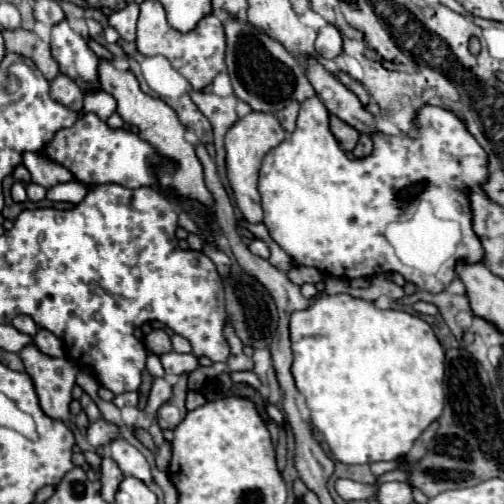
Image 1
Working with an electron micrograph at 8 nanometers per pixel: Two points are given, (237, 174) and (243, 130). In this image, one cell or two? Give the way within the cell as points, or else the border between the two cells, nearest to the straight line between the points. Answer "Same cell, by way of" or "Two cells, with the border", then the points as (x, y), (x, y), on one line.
Same cell, by way of (234, 152)

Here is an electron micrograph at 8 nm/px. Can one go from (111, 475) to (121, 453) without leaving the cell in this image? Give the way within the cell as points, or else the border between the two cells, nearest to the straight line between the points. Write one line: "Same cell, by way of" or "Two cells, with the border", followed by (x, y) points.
Two cells, with the border (109, 454), (111, 458), (114, 459), (114, 461), (116, 461), (118, 467), (120, 468), (120, 471), (122, 471), (122, 473), (125, 476)

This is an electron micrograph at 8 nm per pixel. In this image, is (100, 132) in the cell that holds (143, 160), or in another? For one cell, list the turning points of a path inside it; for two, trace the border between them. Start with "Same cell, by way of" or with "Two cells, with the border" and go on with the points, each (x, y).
Same cell, by way of (132, 164), (124, 141)

